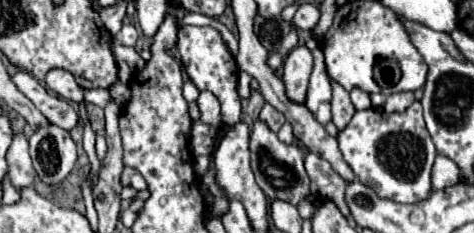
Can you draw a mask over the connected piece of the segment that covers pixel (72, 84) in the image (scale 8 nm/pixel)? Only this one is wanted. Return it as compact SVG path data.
M53 68L47 72L45 84L55 90L61 98L71 100L71 102L83 102L83 88L75 82L73 74L63 70L63 68Z

